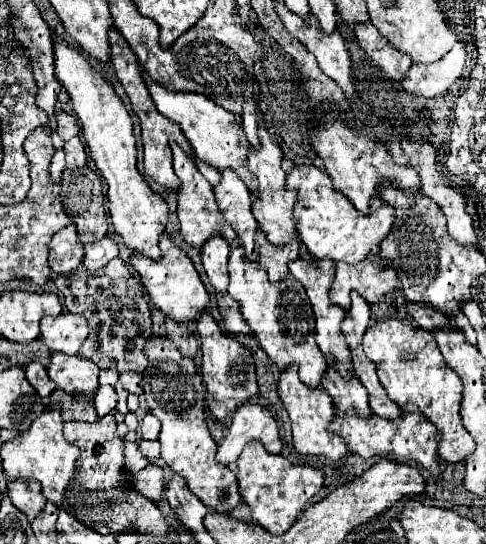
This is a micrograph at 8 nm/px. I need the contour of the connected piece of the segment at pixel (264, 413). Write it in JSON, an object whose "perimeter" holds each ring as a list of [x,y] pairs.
{"perimeter":[[[246,402],[234,412],[232,426],[230,426],[224,442],[218,448],[216,460],[226,466],[236,462],[242,448],[250,440],[262,440],[270,454],[280,454],[280,450],[282,450],[278,426],[274,422],[272,414],[264,406]]]}

